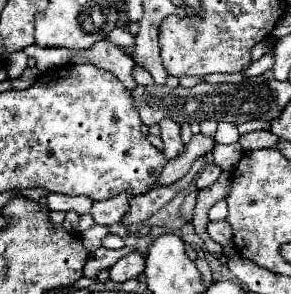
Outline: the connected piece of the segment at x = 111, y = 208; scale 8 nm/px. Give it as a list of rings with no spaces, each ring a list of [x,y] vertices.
[[[122,193],[120,197],[110,197],[106,201],[96,201],[90,209],[90,215],[100,225],[120,223],[120,217],[124,217],[124,213],[126,213],[128,199],[130,199],[130,193]]]

